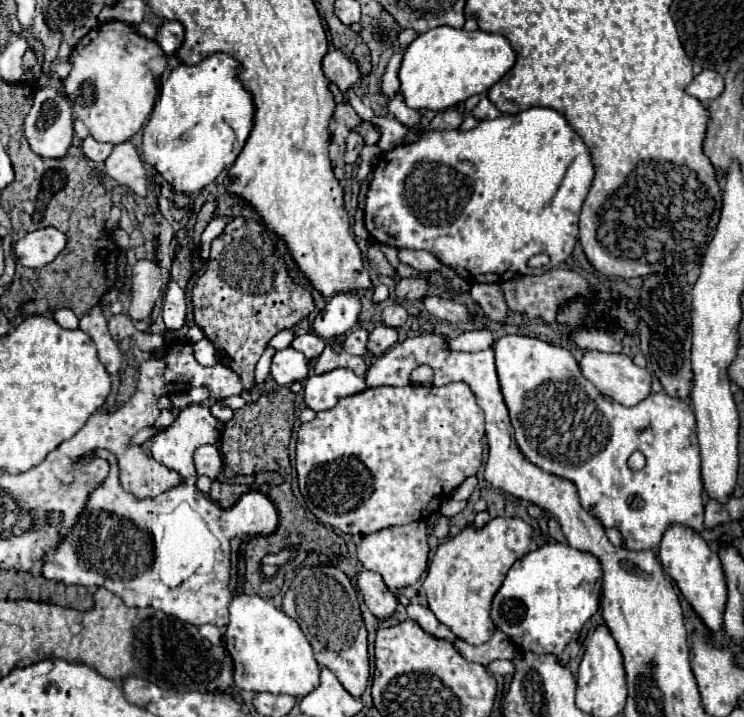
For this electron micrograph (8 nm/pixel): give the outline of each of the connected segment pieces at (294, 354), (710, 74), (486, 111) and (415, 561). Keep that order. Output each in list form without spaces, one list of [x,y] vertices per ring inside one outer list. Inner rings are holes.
[[[294,348],[278,350],[276,356],[272,358],[270,374],[280,386],[286,386],[292,382],[302,382],[308,378],[308,360],[302,352],[294,350]]]
[[[704,70],[702,74],[698,74],[694,78],[694,82],[688,86],[686,92],[706,104],[708,100],[718,98],[722,94],[722,90],[724,90],[722,76],[718,72],[714,72],[714,70]]]
[[[482,96],[478,106],[472,110],[472,114],[478,118],[478,120],[486,120],[486,118],[498,118],[500,116],[500,110],[488,100],[488,96]]]
[[[414,522],[402,528],[384,528],[382,532],[364,536],[362,542],[358,544],[358,560],[366,570],[380,574],[392,592],[398,592],[400,588],[414,584],[428,566],[426,524]]]

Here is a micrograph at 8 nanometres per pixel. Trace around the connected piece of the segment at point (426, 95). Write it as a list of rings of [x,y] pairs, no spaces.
[[[438,26],[420,34],[404,52],[400,68],[400,92],[410,108],[446,110],[466,102],[474,94],[486,92],[516,64],[516,52],[502,34],[484,30],[466,32],[462,28]]]

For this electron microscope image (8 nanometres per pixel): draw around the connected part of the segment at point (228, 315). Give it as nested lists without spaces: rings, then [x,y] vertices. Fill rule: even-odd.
[[[234,218],[232,222],[228,222],[224,232],[212,242],[208,268],[192,288],[192,306],[196,326],[202,328],[204,336],[216,348],[216,360],[230,366],[240,376],[246,392],[254,390],[254,370],[262,352],[268,348],[270,338],[284,328],[296,326],[316,308],[312,294],[290,278],[284,260],[276,256],[270,232],[256,220],[246,218]]]

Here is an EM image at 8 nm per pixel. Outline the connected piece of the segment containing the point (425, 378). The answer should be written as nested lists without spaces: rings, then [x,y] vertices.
[[[418,366],[418,368],[414,370],[412,382],[414,382],[414,384],[430,384],[430,382],[432,382],[432,368],[430,368],[430,366]]]

